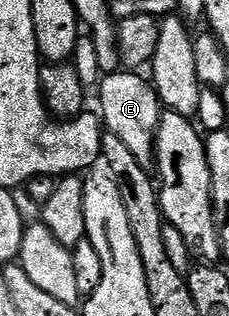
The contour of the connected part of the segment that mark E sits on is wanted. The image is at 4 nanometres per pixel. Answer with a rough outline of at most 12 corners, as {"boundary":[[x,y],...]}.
{"boundary":[[139,73],[104,74],[98,110],[147,169],[165,108]]}

